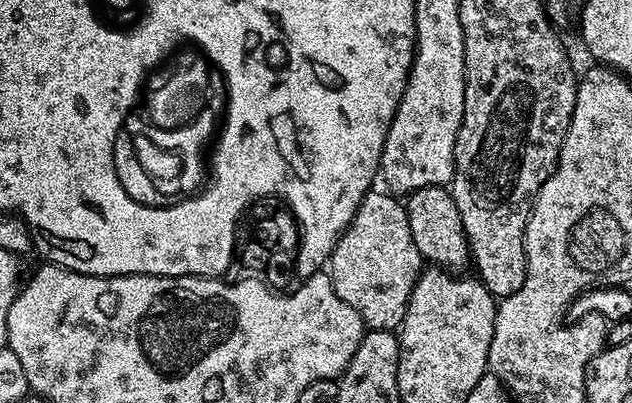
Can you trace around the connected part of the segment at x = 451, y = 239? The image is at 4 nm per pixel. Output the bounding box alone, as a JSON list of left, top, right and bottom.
[404,186,471,272]

